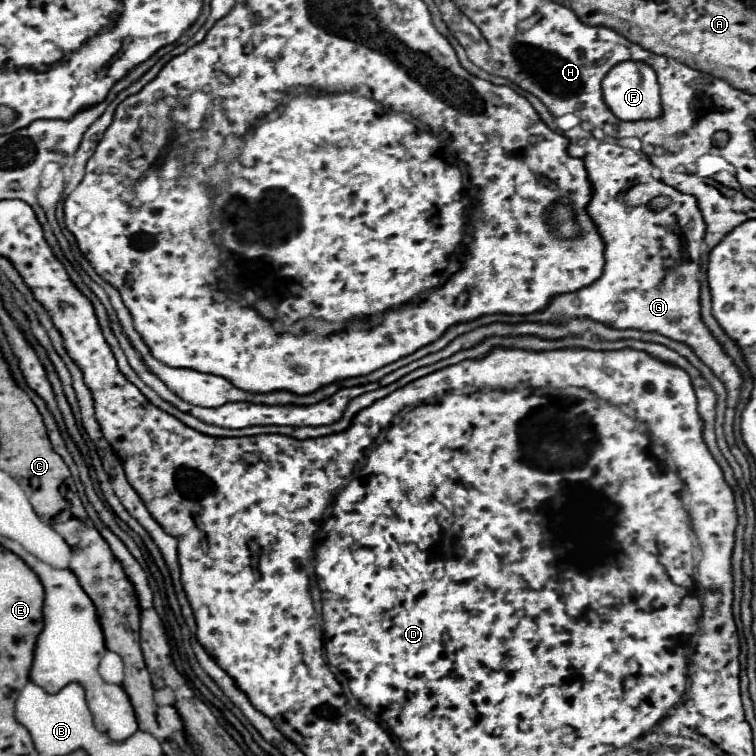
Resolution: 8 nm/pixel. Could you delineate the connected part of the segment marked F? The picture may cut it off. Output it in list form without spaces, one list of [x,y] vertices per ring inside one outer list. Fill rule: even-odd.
[[[625,60],[625,62],[615,64],[603,78],[601,88],[603,88],[603,98],[607,96],[605,102],[609,110],[621,120],[647,120],[647,118],[657,118],[661,114],[657,74],[645,62]]]

